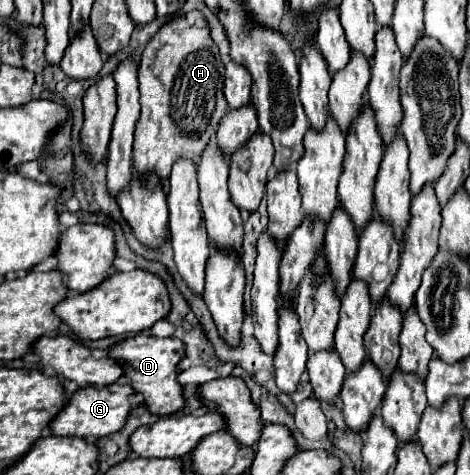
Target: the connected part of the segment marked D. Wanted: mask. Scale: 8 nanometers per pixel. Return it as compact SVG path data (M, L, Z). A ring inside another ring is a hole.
M147 334L129 336L107 350L109 358L113 358L123 368L123 376L129 378L129 386L145 398L143 400L145 408L151 414L159 416L167 416L183 408L183 396L181 396L183 388L175 380L181 352L183 344L177 338L153 338Z

